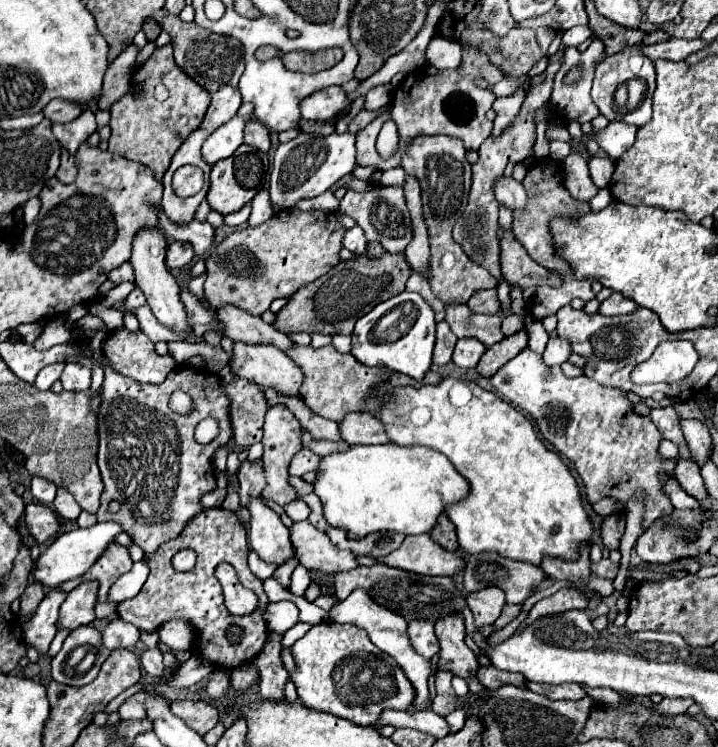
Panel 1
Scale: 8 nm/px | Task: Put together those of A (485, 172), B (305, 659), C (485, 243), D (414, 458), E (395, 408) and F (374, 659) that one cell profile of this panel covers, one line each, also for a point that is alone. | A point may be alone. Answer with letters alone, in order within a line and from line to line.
A C
B F
D
E

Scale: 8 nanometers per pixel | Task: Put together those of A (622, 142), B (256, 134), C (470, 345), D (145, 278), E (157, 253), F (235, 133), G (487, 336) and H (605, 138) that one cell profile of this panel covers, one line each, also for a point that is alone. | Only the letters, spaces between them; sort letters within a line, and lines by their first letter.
A H
B
C
D E
F
G

